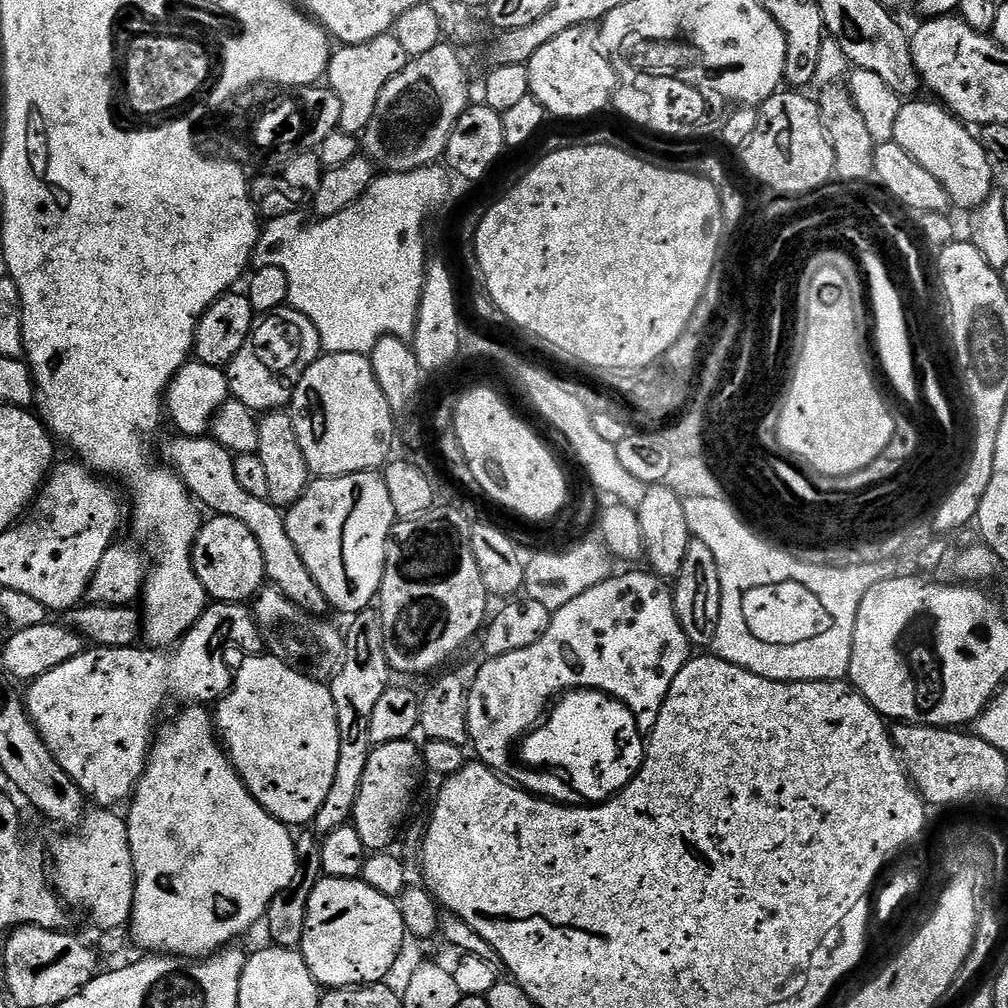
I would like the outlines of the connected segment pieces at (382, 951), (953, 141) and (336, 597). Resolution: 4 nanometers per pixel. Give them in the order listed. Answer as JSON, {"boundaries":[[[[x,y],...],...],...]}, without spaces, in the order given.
{"boundaries":[[[[324,876],[314,886],[306,906],[305,932],[298,951],[303,954],[306,966],[317,984],[324,990],[337,988],[362,988],[387,981],[400,951],[404,948],[406,933],[399,903],[380,894],[361,878],[334,878]]],[[[912,98],[901,103],[898,122],[894,122],[892,140],[902,146],[902,150],[906,150],[906,154],[910,154],[910,158],[922,166],[922,170],[934,174],[955,207],[957,204],[960,208],[968,208],[967,210],[980,208],[982,202],[986,202],[988,195],[994,191],[993,161],[980,145],[979,139],[973,133],[971,136],[968,133],[971,131],[947,108],[936,102],[927,104],[920,99]]],[[[379,471],[313,479],[300,501],[287,509],[286,519],[290,542],[298,546],[306,570],[333,609],[359,614],[379,597],[392,523],[398,520]]]]}

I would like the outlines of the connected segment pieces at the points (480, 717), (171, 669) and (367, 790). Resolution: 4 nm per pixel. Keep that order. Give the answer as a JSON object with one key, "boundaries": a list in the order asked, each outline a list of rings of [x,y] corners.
{"boundaries":[[[[643,571],[624,572],[621,576],[613,574],[608,580],[602,581],[600,585],[590,587],[590,589],[574,598],[572,602],[567,602],[566,606],[562,606],[561,609],[553,612],[552,621],[546,630],[546,634],[542,634],[542,638],[538,638],[538,642],[534,642],[534,646],[526,646],[526,650],[514,650],[514,654],[502,654],[493,660],[485,659],[483,661],[484,665],[477,670],[476,677],[471,677],[468,689],[468,739],[471,747],[476,747],[476,752],[480,755],[477,757],[485,766],[493,770],[504,770],[500,768],[510,767],[512,756],[514,760],[513,749],[517,747],[521,737],[531,732],[541,723],[542,717],[549,711],[553,701],[564,696],[565,693],[571,692],[572,689],[596,689],[608,696],[612,696],[616,700],[620,700],[636,716],[637,726],[641,732],[644,734],[651,732],[664,705],[664,699],[668,696],[670,686],[674,682],[674,678],[678,678],[678,674],[690,659],[690,653],[688,653],[690,645],[676,617],[676,602],[673,589],[669,585],[667,588],[664,585],[667,583],[662,582],[661,577],[653,574],[651,571]]],[[[209,603],[208,607],[204,609],[204,613],[198,618],[195,626],[171,650],[153,650],[148,646],[143,646],[144,648],[140,648],[141,646],[133,646],[131,648],[103,648],[92,646],[82,654],[78,654],[78,658],[70,658],[70,662],[62,662],[62,666],[50,670],[46,674],[42,674],[37,680],[33,680],[27,685],[28,696],[26,695],[26,707],[28,709],[28,717],[32,719],[33,724],[40,731],[40,736],[46,742],[46,746],[52,751],[53,758],[59,762],[62,770],[66,770],[66,774],[70,774],[70,778],[80,787],[85,797],[91,803],[93,800],[93,805],[111,809],[113,806],[116,806],[112,804],[122,803],[121,805],[123,805],[131,797],[132,793],[135,792],[136,783],[140,781],[140,775],[144,772],[144,763],[148,761],[148,754],[154,739],[154,729],[161,719],[161,717],[159,718],[160,711],[163,710],[164,703],[171,696],[177,696],[180,700],[188,700],[184,702],[192,706],[212,706],[223,697],[226,691],[226,680],[224,684],[224,640],[229,640],[230,643],[237,644],[242,650],[241,653],[244,654],[256,654],[261,651],[262,641],[260,638],[260,630],[256,627],[256,622],[252,618],[251,611],[243,603]]],[[[409,738],[375,745],[367,759],[352,816],[352,826],[358,832],[358,838],[362,839],[365,851],[383,853],[391,849],[400,832],[414,792],[426,770],[421,747],[413,742]]]]}

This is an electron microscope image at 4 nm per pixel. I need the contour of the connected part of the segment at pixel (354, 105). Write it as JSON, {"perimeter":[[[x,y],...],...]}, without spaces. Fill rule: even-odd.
{"perimeter":[[[385,34],[361,44],[345,44],[333,51],[332,59],[328,61],[326,84],[338,94],[338,102],[342,102],[339,131],[359,137],[368,129],[378,98],[382,90],[386,90],[386,82],[401,72],[409,59],[406,50],[402,50],[402,42],[398,42],[394,34]]]}

